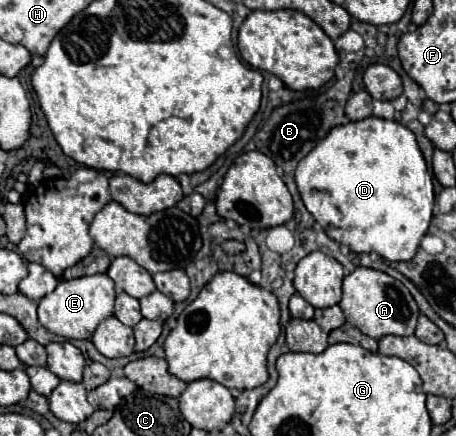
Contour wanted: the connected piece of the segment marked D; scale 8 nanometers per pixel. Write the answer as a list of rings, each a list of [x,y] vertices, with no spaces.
[[[366,117],[356,123],[334,127],[296,167],[296,185],[306,209],[320,219],[326,235],[354,253],[378,253],[386,261],[410,261],[428,231],[434,207],[432,175],[428,173],[416,137],[398,121]]]

